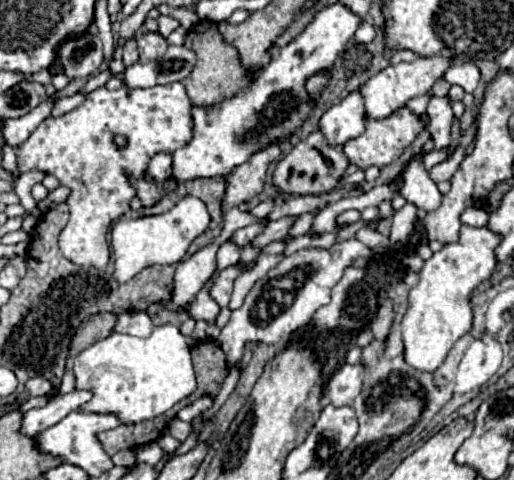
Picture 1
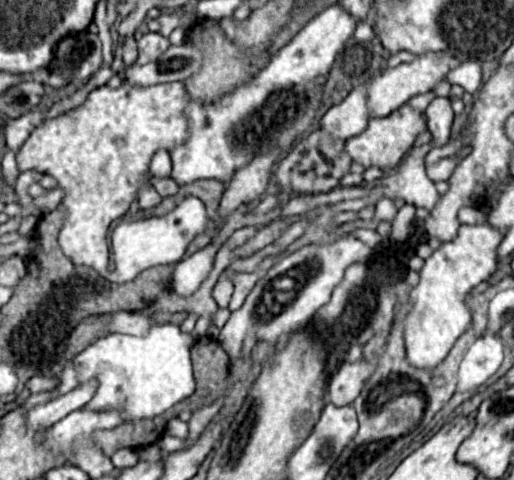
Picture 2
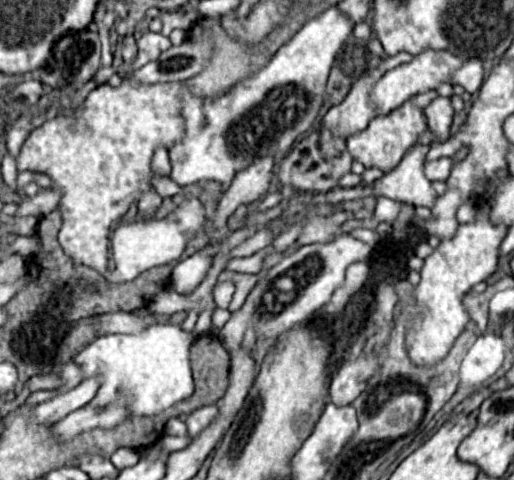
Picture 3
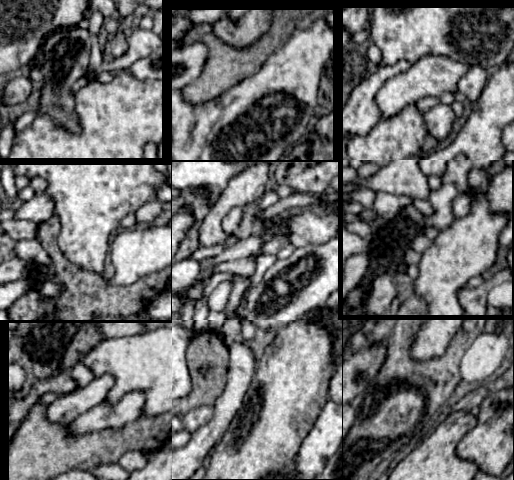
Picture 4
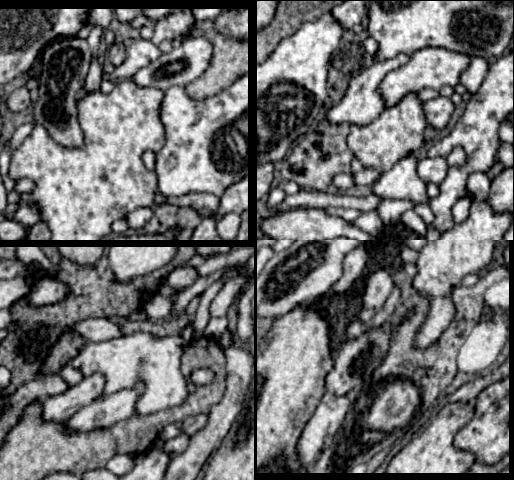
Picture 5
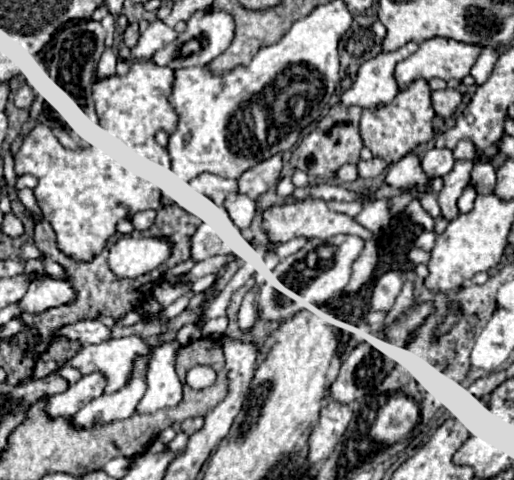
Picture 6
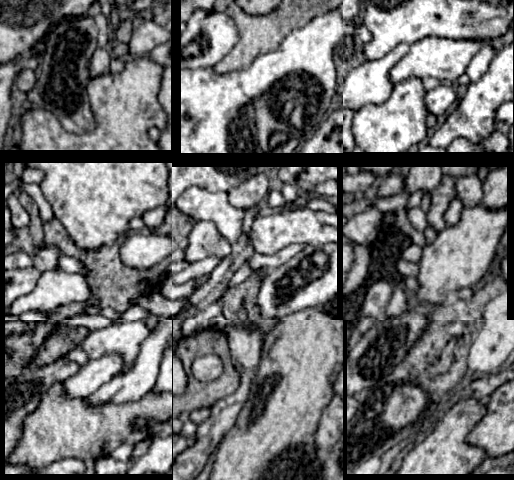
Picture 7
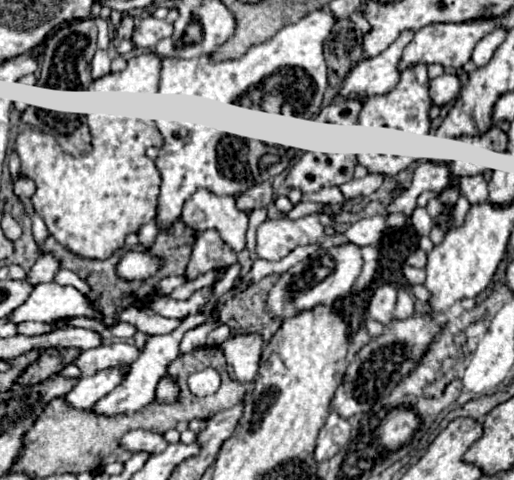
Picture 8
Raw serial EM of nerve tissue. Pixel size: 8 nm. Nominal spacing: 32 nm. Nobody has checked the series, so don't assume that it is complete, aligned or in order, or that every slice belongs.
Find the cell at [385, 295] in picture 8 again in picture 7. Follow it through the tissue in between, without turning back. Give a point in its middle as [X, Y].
[378, 297]

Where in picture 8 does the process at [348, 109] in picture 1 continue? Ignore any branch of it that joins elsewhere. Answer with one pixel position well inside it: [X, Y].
[376, 76]

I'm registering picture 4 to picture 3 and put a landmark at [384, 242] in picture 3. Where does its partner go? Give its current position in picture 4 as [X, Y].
[382, 236]

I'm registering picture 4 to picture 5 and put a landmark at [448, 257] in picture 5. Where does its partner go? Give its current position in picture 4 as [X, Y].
[452, 259]

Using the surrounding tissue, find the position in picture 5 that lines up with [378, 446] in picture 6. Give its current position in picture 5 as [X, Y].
[375, 433]

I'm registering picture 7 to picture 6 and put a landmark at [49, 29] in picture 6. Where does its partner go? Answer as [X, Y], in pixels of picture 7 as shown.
[43, 26]

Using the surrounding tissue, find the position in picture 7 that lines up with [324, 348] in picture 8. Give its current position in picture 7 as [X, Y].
[326, 335]

